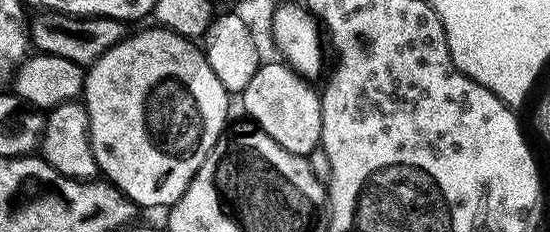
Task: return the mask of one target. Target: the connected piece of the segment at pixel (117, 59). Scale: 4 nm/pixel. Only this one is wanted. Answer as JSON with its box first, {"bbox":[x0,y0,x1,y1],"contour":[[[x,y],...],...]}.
{"bbox":[84,25,230,208],"contour":[[[157,25],[135,35],[127,34],[84,75],[84,106],[90,118],[90,144],[99,172],[139,208],[170,208],[188,189],[196,169],[227,130],[230,99],[197,42]]]}

